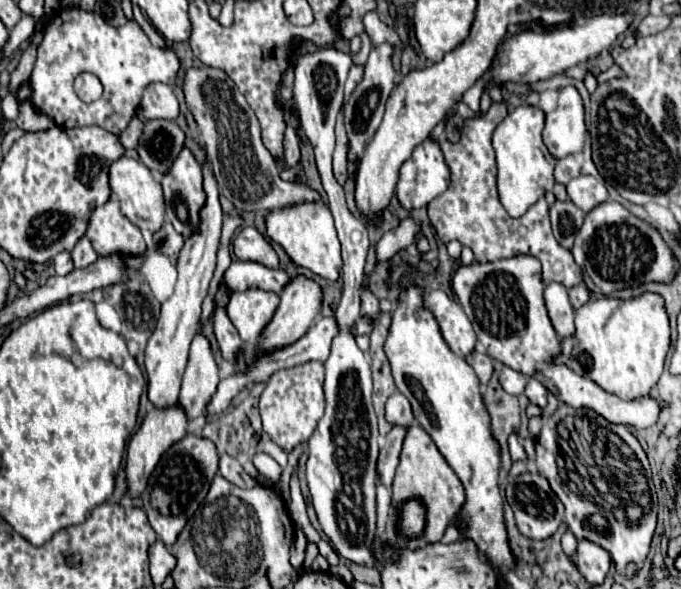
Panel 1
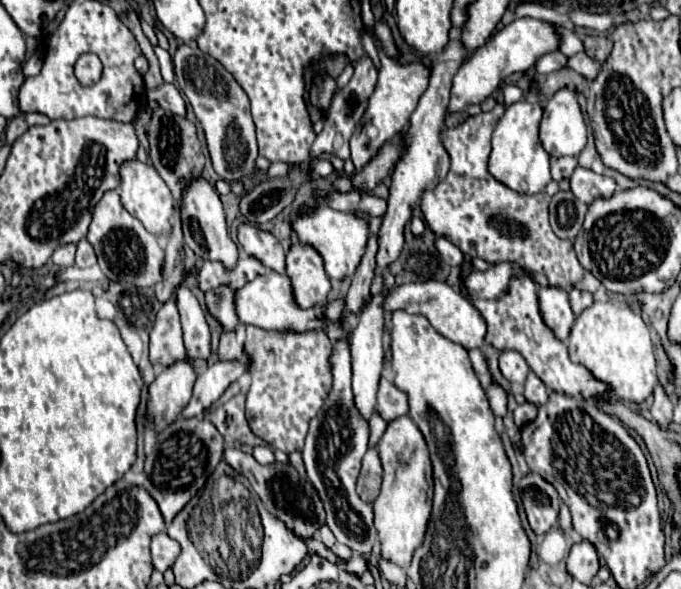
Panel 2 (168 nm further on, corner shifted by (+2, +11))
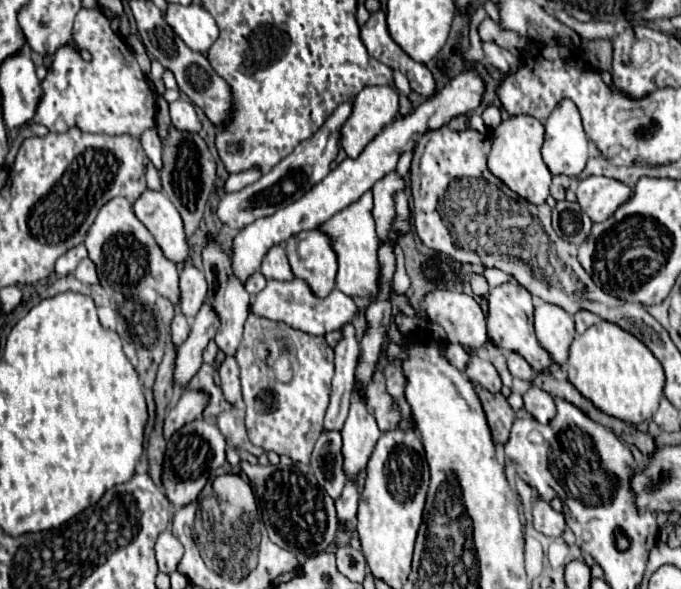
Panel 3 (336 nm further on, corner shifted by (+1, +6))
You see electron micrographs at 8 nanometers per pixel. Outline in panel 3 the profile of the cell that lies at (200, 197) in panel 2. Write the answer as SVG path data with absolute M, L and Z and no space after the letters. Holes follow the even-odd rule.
M208 236L208 244L202 250L202 264L204 264L204 274L206 274L206 280L208 280L208 298L206 298L206 302L210 302L214 314L220 320L220 328L218 328L218 332L214 336L214 342L218 344L218 348L224 354L234 354L240 340L242 340L242 328L244 328L244 322L248 318L250 294L246 292L244 284L234 274L230 254L224 252L224 248L218 244L218 240L210 240L210 238L212 236Z

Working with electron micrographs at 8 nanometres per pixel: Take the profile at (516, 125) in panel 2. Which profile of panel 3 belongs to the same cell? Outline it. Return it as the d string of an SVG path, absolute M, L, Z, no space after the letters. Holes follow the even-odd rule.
M528 114L510 116L492 134L492 150L488 154L488 170L500 178L512 192L526 198L532 204L546 202L550 194L552 174L540 156L544 140L544 124Z

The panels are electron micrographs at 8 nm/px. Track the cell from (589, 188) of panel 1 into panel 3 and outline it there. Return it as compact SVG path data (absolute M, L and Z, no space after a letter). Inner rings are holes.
M588 176L586 180L580 180L576 188L578 204L592 222L604 222L610 218L610 214L614 214L614 210L630 196L632 190L626 184L604 176Z

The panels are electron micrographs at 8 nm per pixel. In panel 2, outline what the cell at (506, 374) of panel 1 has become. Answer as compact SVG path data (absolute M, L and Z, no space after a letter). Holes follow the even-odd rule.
M503 351L499 355L499 367L501 367L501 373L511 383L519 383L519 385L525 383L525 377L529 373L529 365L517 351Z

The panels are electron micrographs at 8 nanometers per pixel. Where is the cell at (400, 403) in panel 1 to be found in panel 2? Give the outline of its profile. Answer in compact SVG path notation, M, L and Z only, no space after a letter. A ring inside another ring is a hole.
M381 377L379 381L379 393L377 393L377 413L385 421L393 421L401 415L407 415L409 405L405 393L393 385L389 377Z

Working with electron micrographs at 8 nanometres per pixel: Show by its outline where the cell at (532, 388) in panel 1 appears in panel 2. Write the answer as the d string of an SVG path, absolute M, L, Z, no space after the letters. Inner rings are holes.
M533 371L527 375L527 381L525 381L525 399L537 407L547 403L547 387Z

